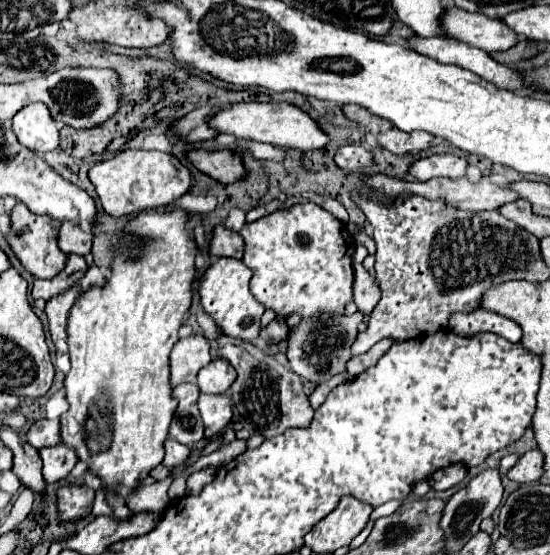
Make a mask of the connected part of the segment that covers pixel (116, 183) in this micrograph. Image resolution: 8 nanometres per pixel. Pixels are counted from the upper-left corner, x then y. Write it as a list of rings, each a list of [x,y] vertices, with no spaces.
[[[123,150],[115,158],[95,164],[89,170],[89,180],[95,186],[103,212],[115,218],[167,206],[181,198],[191,186],[189,170],[173,154],[155,150]]]

